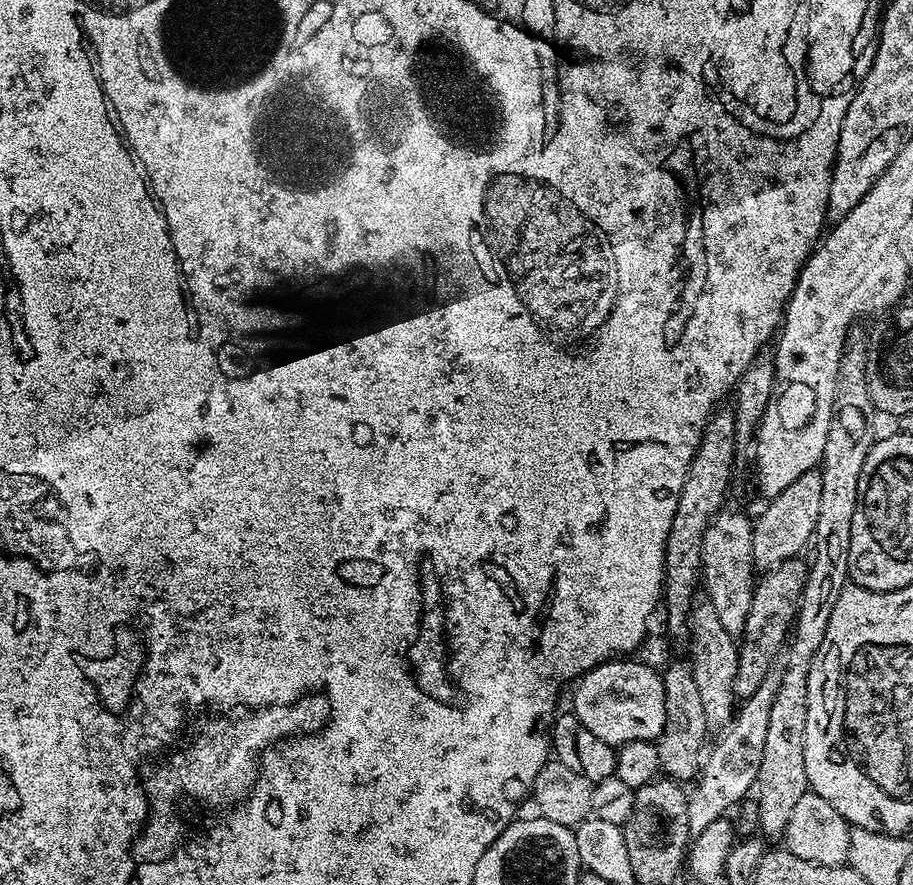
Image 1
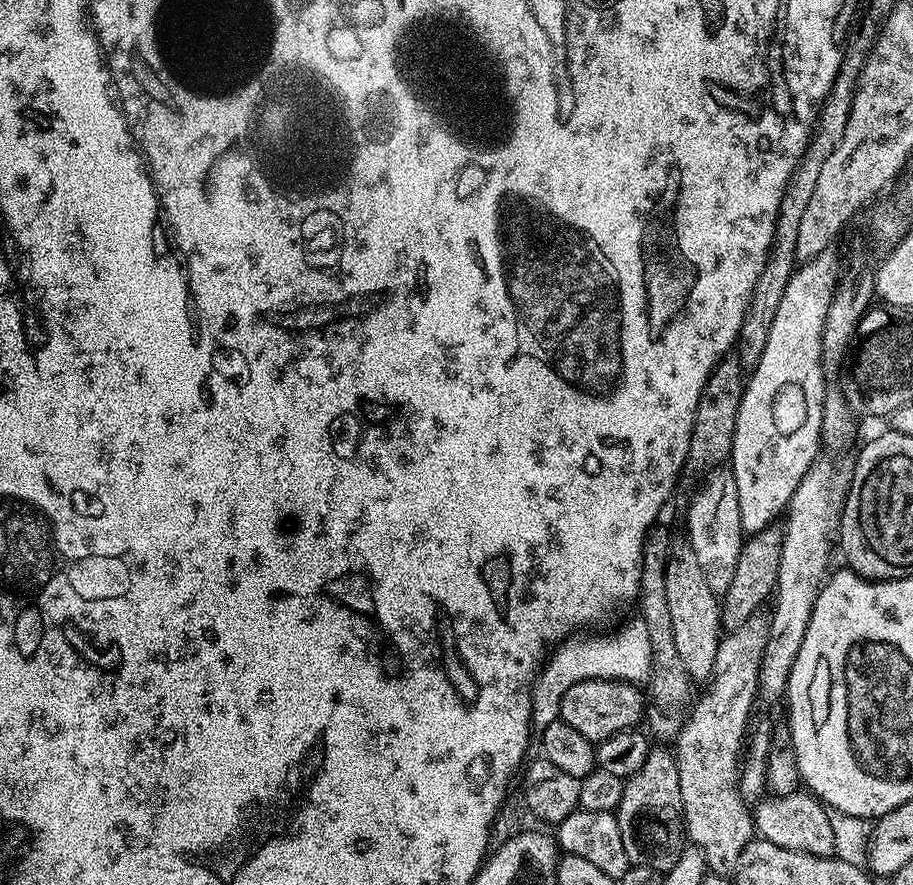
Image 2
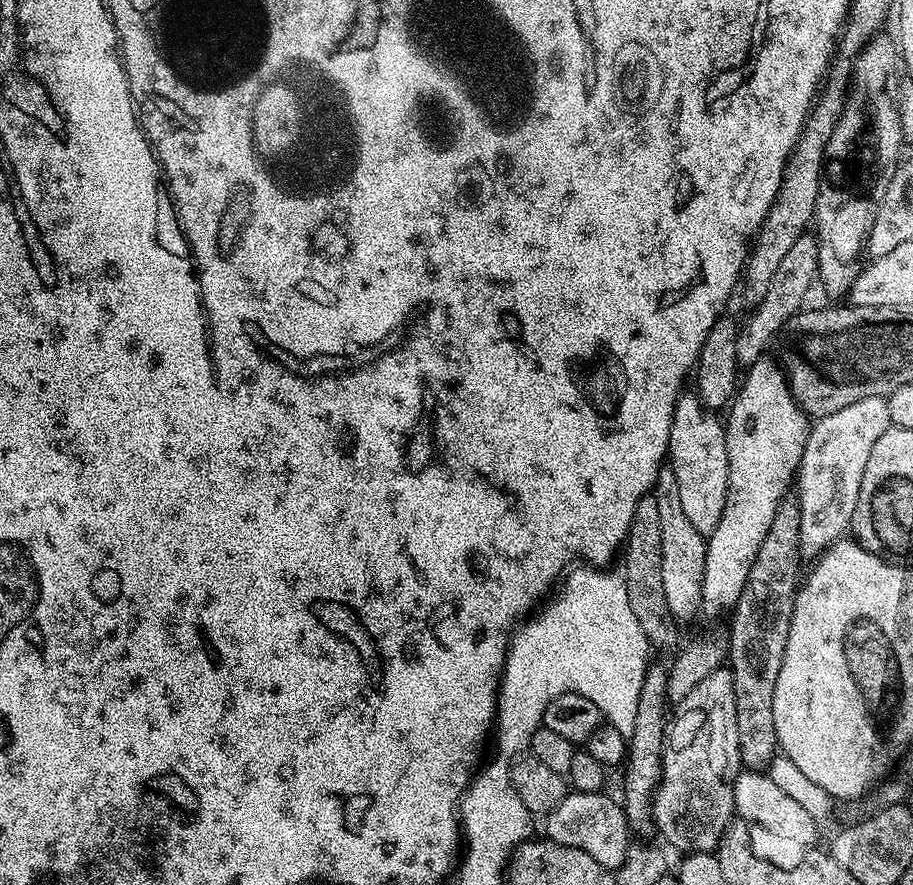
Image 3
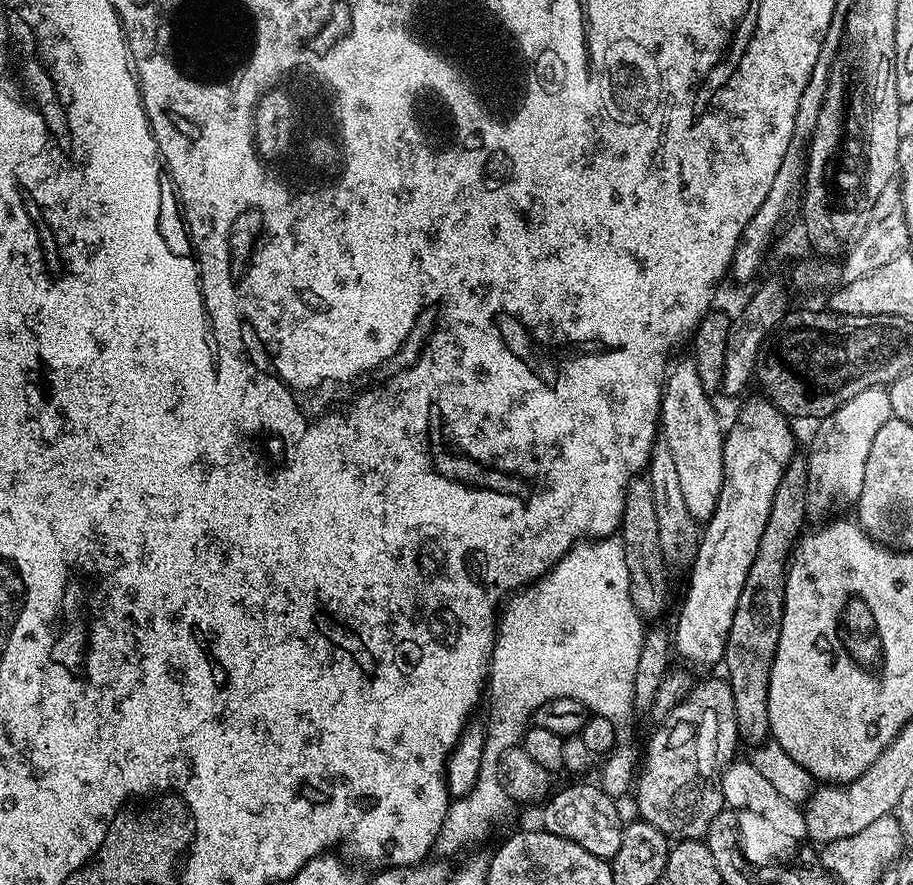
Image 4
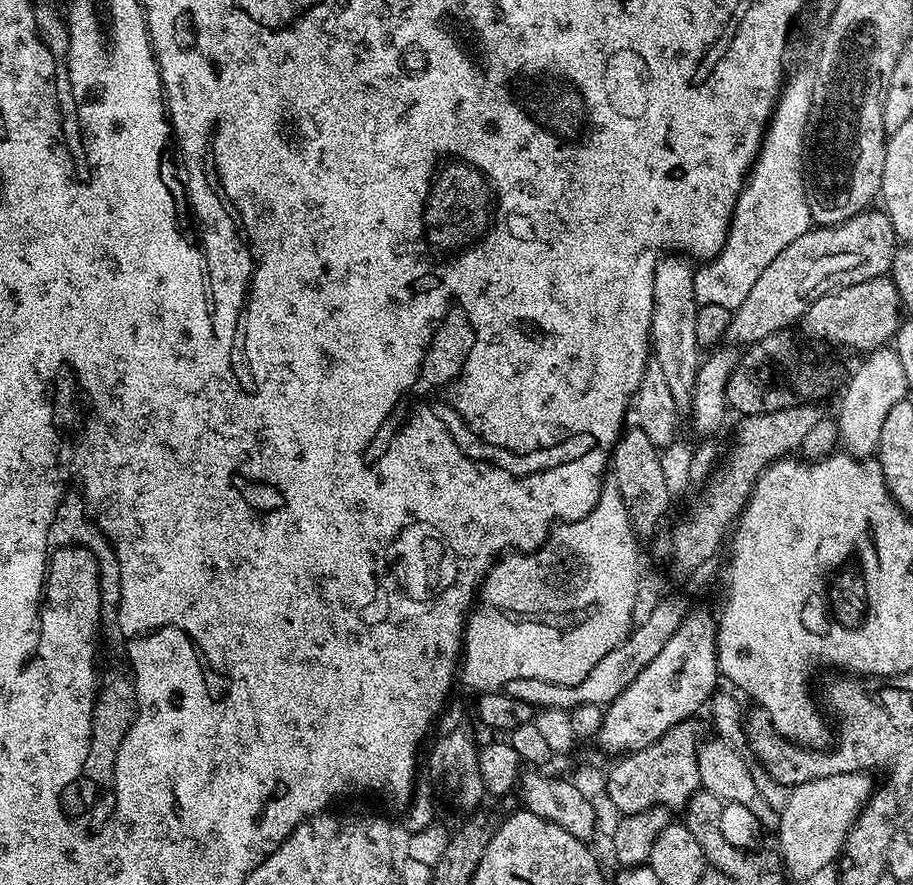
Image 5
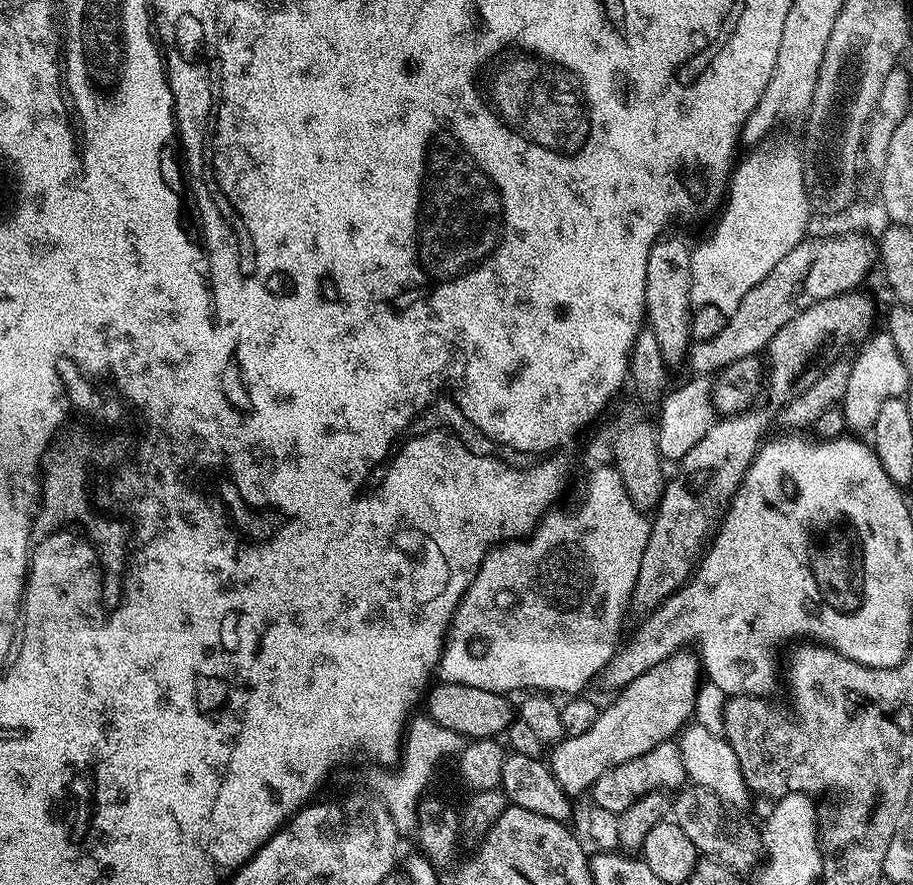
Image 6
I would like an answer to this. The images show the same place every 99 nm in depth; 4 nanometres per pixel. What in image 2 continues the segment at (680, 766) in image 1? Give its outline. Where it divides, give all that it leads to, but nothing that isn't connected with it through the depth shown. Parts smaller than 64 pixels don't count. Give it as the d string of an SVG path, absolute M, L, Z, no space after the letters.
M663 522L653 524L645 533L638 593L638 605L640 604L638 616L646 622L646 634L650 634L652 673L648 676L646 687L652 695L653 706L660 711L652 720L652 728L661 736L657 737L664 742L679 736L686 719L686 709L693 699L692 687L694 687L693 678L687 673L685 663L678 655L677 643L674 642L673 623L670 622L669 603L666 602L666 566L673 541L673 534L668 533L668 528Z

